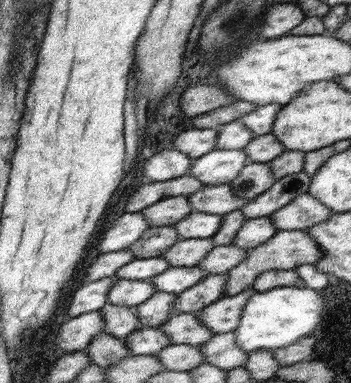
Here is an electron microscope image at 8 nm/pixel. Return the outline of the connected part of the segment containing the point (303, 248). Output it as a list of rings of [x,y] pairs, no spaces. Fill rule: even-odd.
[[[285,230],[276,232],[275,236],[256,248],[248,249],[248,258],[226,272],[225,296],[237,296],[246,289],[252,289],[254,280],[266,271],[294,271],[302,264],[316,264],[324,256],[320,245],[312,239],[308,231]]]

